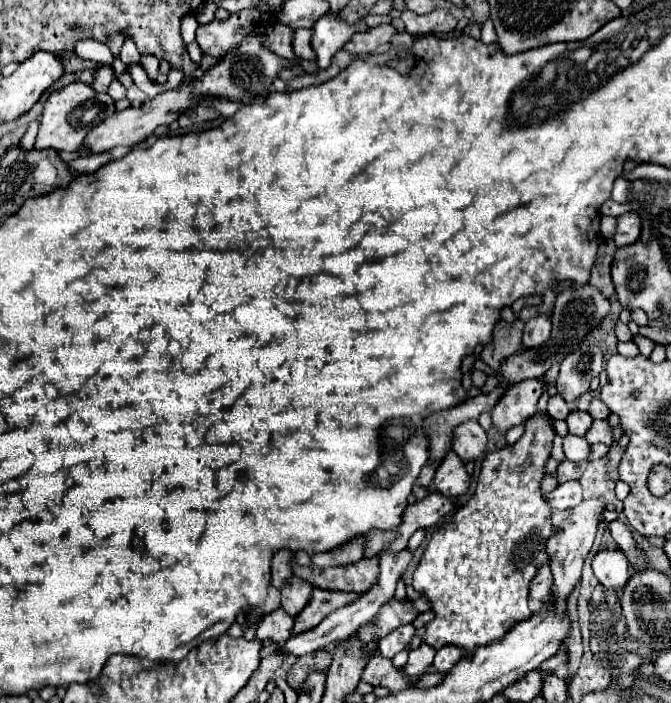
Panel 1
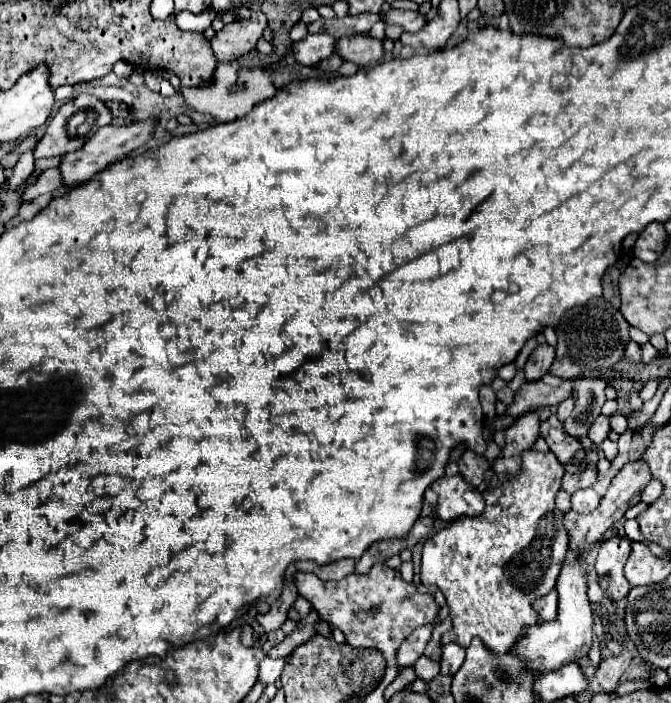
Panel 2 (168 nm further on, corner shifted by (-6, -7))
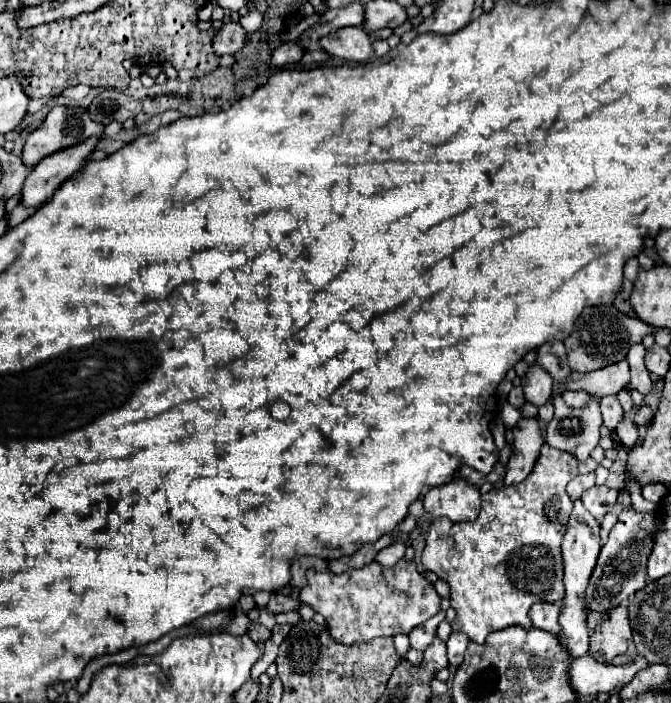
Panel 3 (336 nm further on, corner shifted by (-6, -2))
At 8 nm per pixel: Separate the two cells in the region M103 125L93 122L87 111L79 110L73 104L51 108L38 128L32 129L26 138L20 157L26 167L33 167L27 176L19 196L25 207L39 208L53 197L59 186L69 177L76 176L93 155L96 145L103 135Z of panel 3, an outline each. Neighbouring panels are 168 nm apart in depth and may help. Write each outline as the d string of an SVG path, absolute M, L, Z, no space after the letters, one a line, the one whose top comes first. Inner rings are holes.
M73 104L68 107L58 105L51 108L38 128L32 129L32 132L26 138L25 145L22 147L23 153L20 159L26 167L35 168L35 165L38 165L52 153L57 153L57 151L67 149L67 147L73 147L78 143L84 143L84 141L94 136L101 137L104 133L103 127L103 125L93 122L86 110L79 110Z
M94 136L84 141L84 143L78 143L78 145L73 147L61 149L61 151L45 157L38 165L35 165L31 174L25 179L19 196L20 203L23 203L25 207L34 208L39 208L47 203L64 181L67 181L71 176L76 176L83 169L83 166L88 162L88 157L93 155L96 150L99 140L100 136Z

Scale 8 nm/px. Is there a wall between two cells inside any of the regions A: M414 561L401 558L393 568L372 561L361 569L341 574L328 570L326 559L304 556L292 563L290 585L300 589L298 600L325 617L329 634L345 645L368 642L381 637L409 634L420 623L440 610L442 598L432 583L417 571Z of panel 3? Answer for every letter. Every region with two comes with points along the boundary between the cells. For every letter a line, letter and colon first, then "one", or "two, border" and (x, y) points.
A: two, border (328, 570), (310, 569), (305, 574), (304, 584), (300, 589)

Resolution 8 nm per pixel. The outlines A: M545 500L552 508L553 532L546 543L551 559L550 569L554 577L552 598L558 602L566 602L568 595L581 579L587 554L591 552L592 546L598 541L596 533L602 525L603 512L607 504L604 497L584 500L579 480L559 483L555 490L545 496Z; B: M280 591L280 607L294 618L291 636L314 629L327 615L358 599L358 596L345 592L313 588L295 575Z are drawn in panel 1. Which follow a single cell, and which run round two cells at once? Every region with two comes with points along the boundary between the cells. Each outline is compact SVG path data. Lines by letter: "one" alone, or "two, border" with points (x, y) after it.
A: two, border (583, 499), (580, 503), (570, 508), (552, 508)
B: two, border (314, 588), (306, 604), (293, 617)

